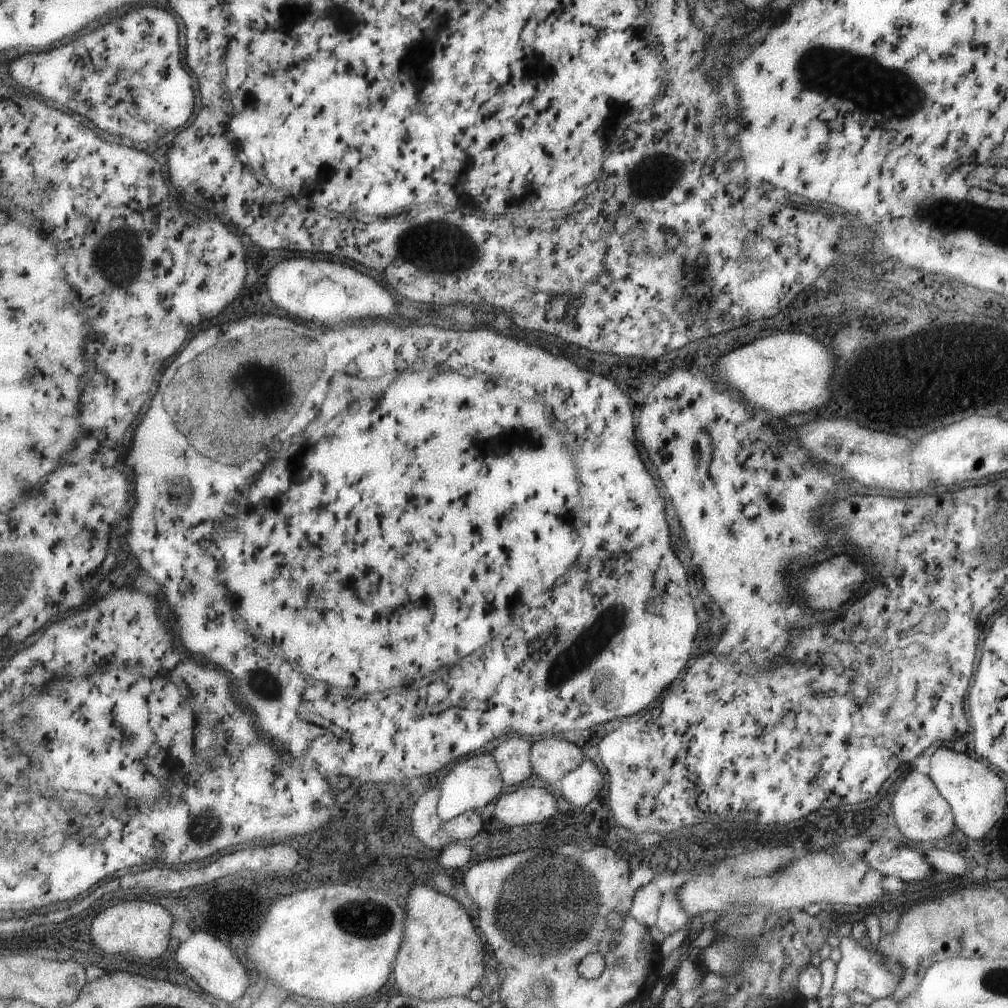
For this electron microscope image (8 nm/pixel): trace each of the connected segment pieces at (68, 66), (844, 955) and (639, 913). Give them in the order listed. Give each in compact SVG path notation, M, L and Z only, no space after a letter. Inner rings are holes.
M156 6L138 8L54 52L18 58L12 74L26 88L92 118L108 132L152 142L188 126L198 106L194 78L184 66L180 36L182 28L172 12Z
M835 935L828 936L828 944L833 948L839 946L841 950L841 960L837 964L836 980L832 989L834 994L840 992L853 992L858 990L870 994L874 1000L891 997L892 992L898 988L897 975L892 974L886 966L883 956L875 950L866 950L852 937L844 937L841 941Z
M656 880L648 882L646 886L642 886L634 894L632 915L638 922L641 922L645 927L650 928L656 924L658 911L662 904L662 893Z

